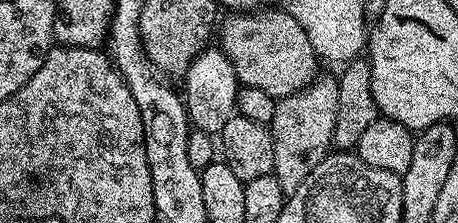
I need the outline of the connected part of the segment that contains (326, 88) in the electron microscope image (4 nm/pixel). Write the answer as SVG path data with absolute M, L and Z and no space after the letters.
M316 76L307 88L275 103L275 114L269 126L273 135L273 163L275 178L284 194L290 195L305 183L305 179L325 160L333 149L333 127L337 123L338 80L334 76Z

